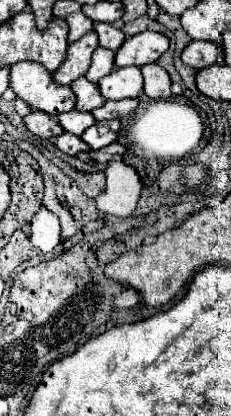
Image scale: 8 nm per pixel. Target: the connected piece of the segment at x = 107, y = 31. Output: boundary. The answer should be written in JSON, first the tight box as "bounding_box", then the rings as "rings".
{"bounding_box":[93,23,125,51],"rings":[[[93,23],[93,29],[97,31],[99,47],[105,47],[105,49],[117,51],[117,49],[121,47],[121,43],[125,41],[123,31],[117,29],[117,27],[111,25],[111,23]]]}

